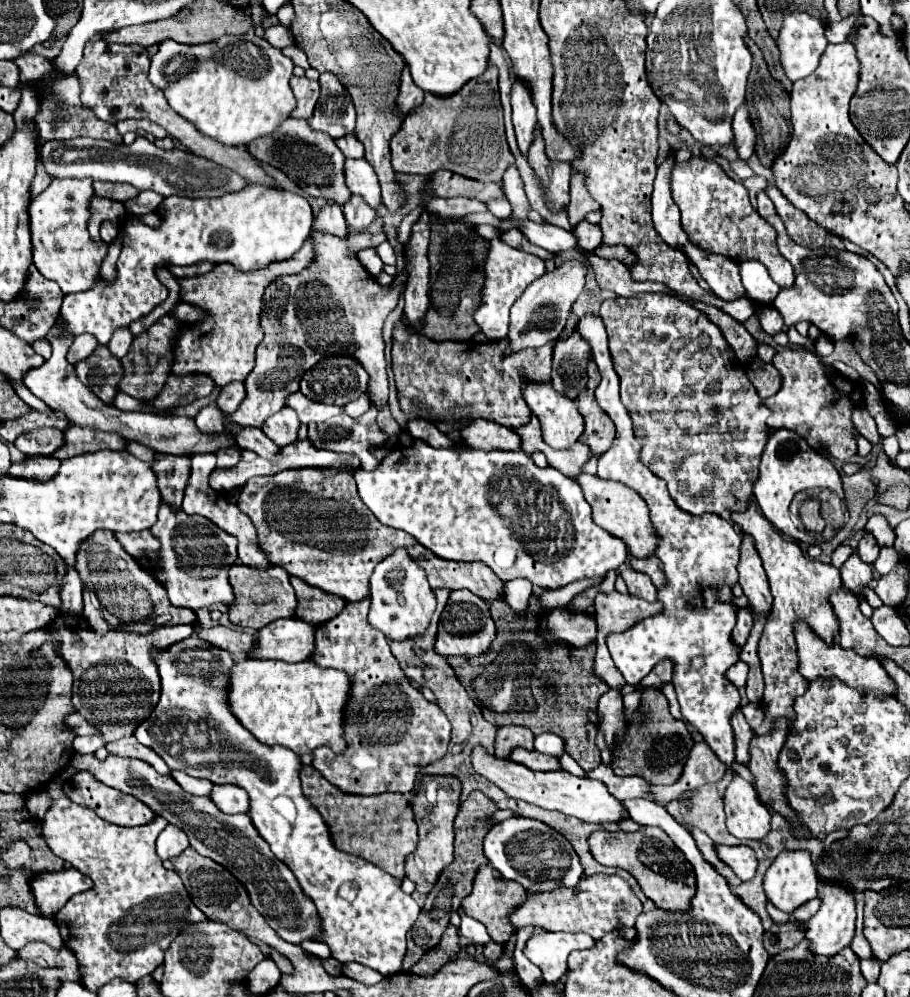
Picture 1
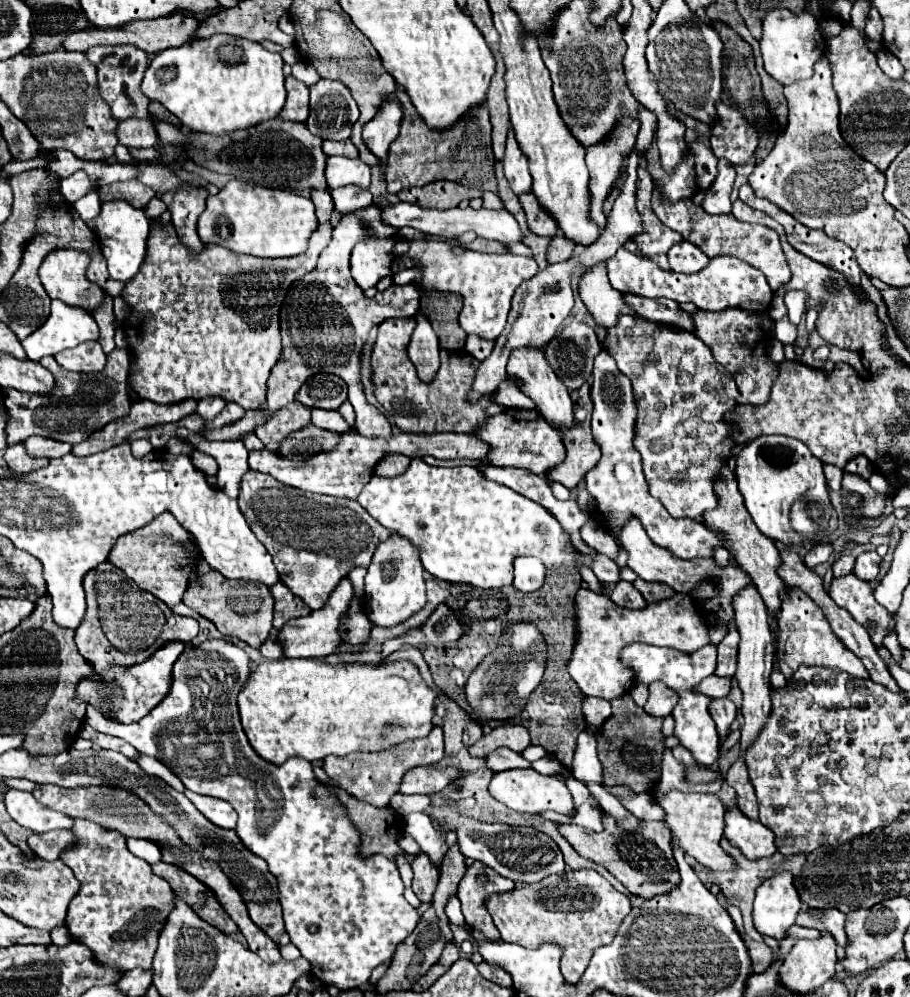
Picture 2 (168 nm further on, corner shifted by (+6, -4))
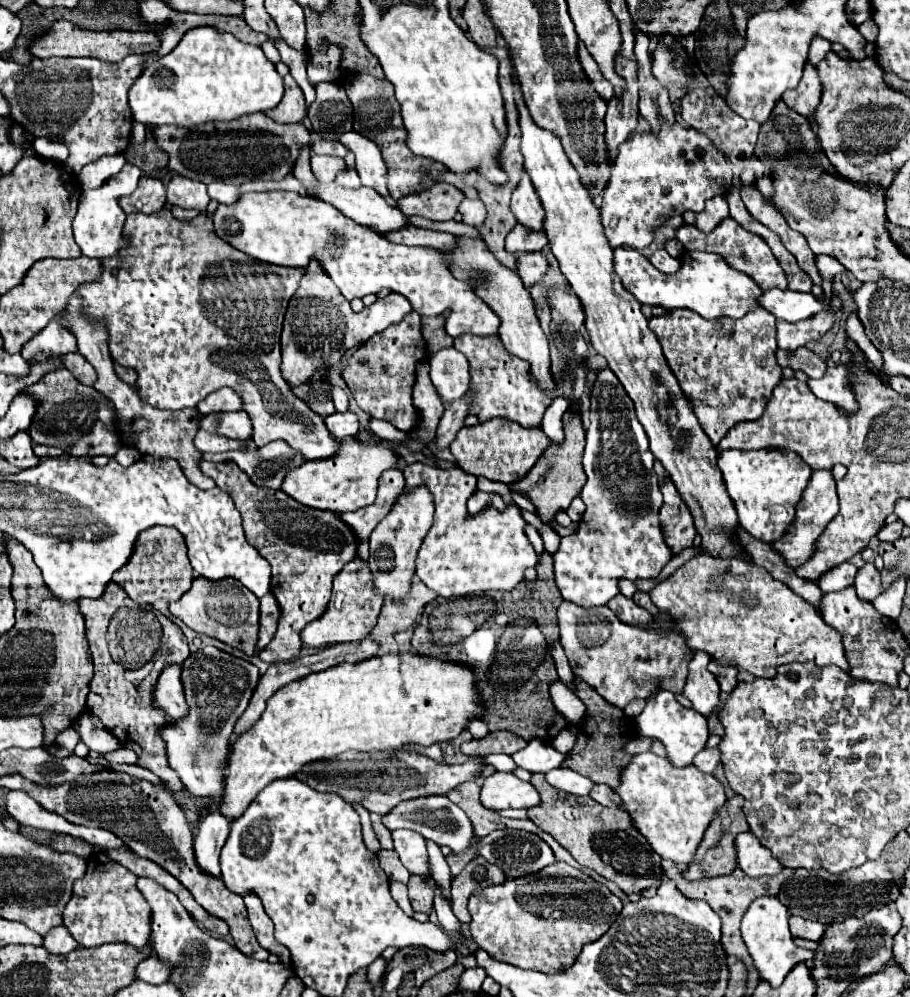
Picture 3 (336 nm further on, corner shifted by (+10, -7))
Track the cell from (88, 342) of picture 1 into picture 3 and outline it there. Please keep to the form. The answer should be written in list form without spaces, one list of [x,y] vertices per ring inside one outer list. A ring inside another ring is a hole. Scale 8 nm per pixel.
[[[75,352],[75,354],[65,354],[65,356],[61,358],[61,362],[63,362],[63,366],[65,366],[79,382],[91,386],[91,384],[97,380],[97,372],[89,366],[89,362],[85,360],[85,356],[81,356],[79,352]]]

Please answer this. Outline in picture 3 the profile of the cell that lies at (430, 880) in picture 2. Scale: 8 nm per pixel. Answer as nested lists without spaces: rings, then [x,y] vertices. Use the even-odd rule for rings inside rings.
[[[411,876],[407,888],[409,888],[409,900],[413,910],[429,914],[433,908],[433,886],[429,886],[429,882],[421,882],[421,878]]]

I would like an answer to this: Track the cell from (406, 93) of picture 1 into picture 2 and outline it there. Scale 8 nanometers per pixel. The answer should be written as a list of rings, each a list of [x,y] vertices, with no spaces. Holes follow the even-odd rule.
[[[385,103],[379,115],[375,115],[365,127],[363,127],[363,143],[369,147],[369,151],[379,159],[381,165],[381,181],[385,179],[385,165],[387,165],[387,153],[391,141],[399,135],[401,125],[401,105],[399,103]]]

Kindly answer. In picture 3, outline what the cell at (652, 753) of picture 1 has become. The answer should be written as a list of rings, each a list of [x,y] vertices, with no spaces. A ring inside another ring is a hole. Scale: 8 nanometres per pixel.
[[[577,678],[577,696],[587,706],[587,712],[593,716],[593,726],[589,722],[587,728],[579,730],[577,744],[565,758],[563,768],[571,768],[571,770],[587,776],[595,784],[607,784],[609,788],[615,790],[621,784],[621,770],[625,770],[625,766],[629,766],[629,762],[631,762],[631,756],[623,750],[623,746],[637,734],[635,722],[633,722],[633,718],[625,716],[621,708],[605,702],[593,688],[583,684],[579,678]]]

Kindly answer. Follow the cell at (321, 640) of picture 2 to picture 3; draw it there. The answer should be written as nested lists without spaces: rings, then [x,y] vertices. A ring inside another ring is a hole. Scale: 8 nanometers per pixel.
[[[359,558],[345,564],[343,570],[333,580],[333,594],[327,604],[327,610],[321,618],[309,622],[305,630],[301,632],[301,642],[309,648],[321,648],[325,644],[337,644],[337,642],[351,642],[351,640],[363,640],[369,636],[371,628],[377,622],[379,610],[381,610],[383,598],[373,594],[373,580],[367,564],[361,564]]]

